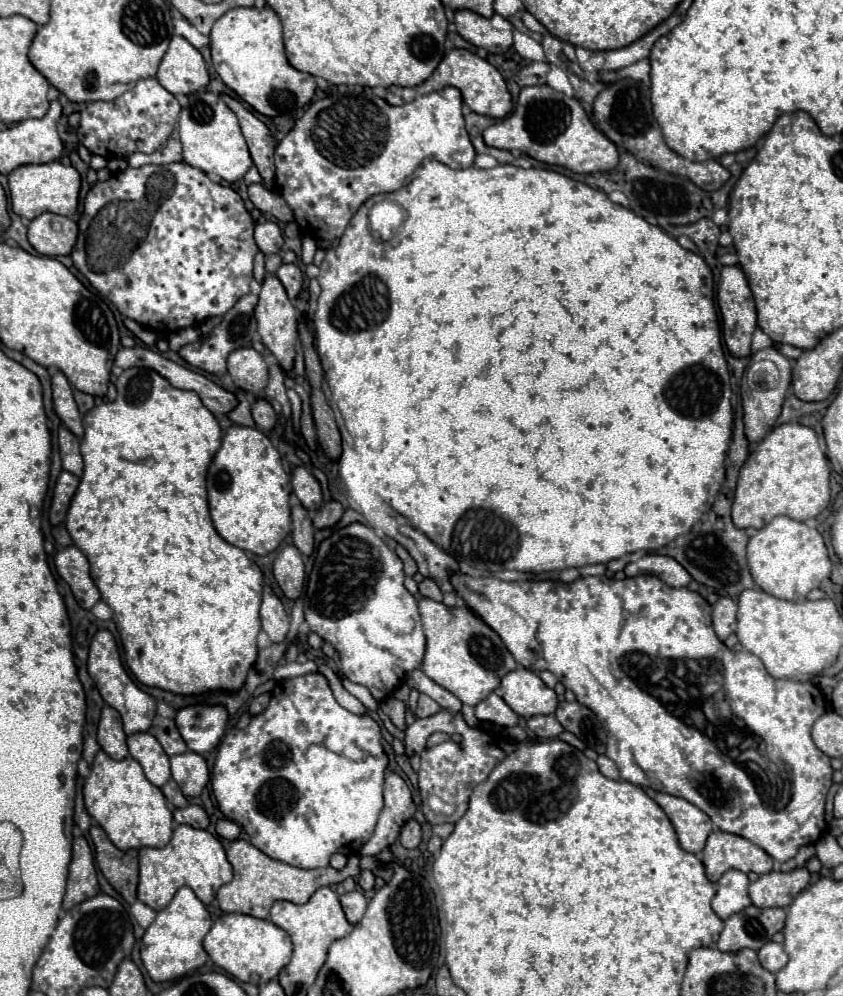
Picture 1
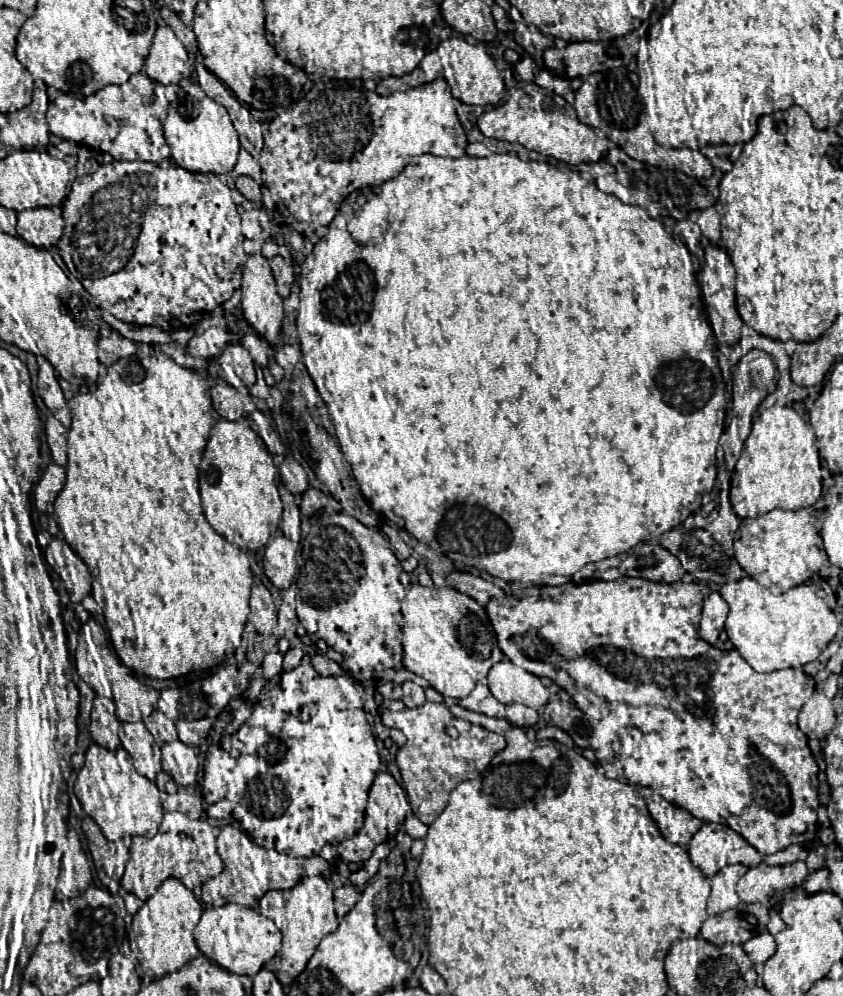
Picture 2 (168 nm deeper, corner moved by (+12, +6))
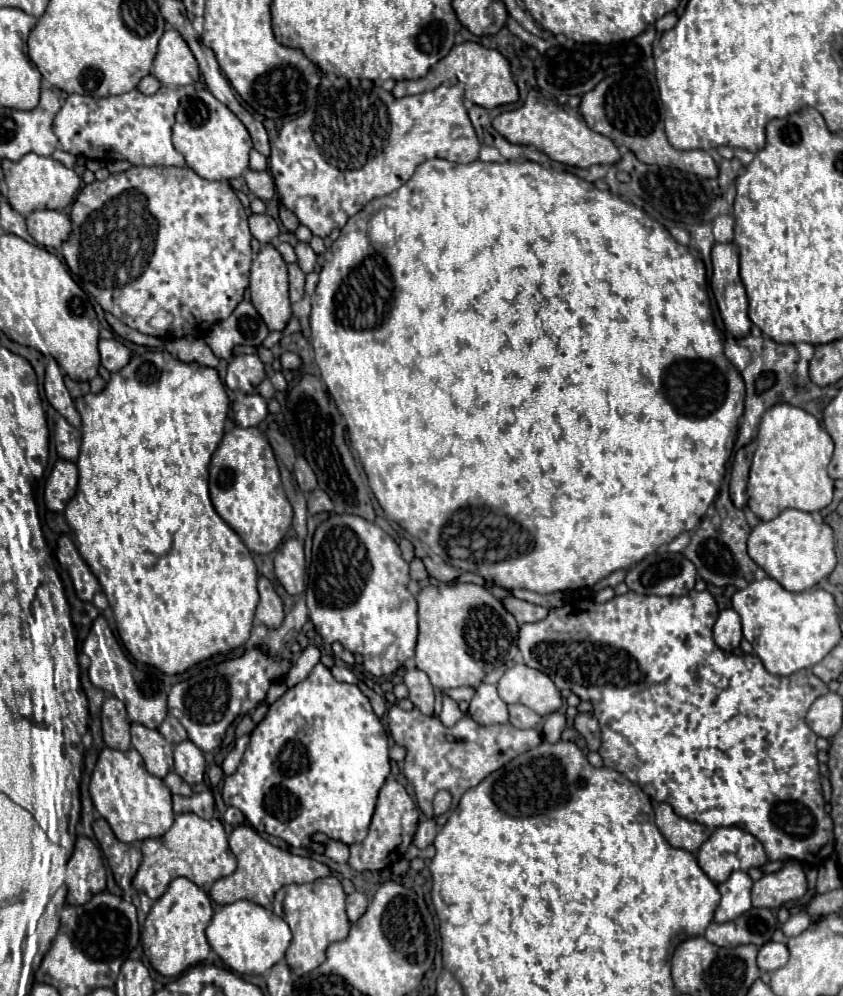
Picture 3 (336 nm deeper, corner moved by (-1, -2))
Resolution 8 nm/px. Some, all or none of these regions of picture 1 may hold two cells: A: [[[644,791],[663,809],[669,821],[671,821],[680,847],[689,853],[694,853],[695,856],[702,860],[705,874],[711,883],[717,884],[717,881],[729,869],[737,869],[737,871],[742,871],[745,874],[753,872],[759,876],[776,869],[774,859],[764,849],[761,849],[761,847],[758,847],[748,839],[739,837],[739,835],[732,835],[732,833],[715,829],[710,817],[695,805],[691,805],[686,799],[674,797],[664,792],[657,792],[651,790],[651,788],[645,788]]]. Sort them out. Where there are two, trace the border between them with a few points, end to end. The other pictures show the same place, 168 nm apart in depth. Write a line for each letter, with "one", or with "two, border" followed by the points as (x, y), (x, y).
A: two, border (714, 828), (708, 835), (699, 856)

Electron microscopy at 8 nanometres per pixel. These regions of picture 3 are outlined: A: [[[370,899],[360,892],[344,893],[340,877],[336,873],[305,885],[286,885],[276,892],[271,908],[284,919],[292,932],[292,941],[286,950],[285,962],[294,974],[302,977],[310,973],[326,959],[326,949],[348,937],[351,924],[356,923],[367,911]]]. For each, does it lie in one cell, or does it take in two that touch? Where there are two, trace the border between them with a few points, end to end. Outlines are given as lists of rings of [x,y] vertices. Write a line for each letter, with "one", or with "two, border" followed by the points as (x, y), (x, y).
A: two, border (347, 895), (345, 899), (345, 912), (347, 919), (351, 923)

